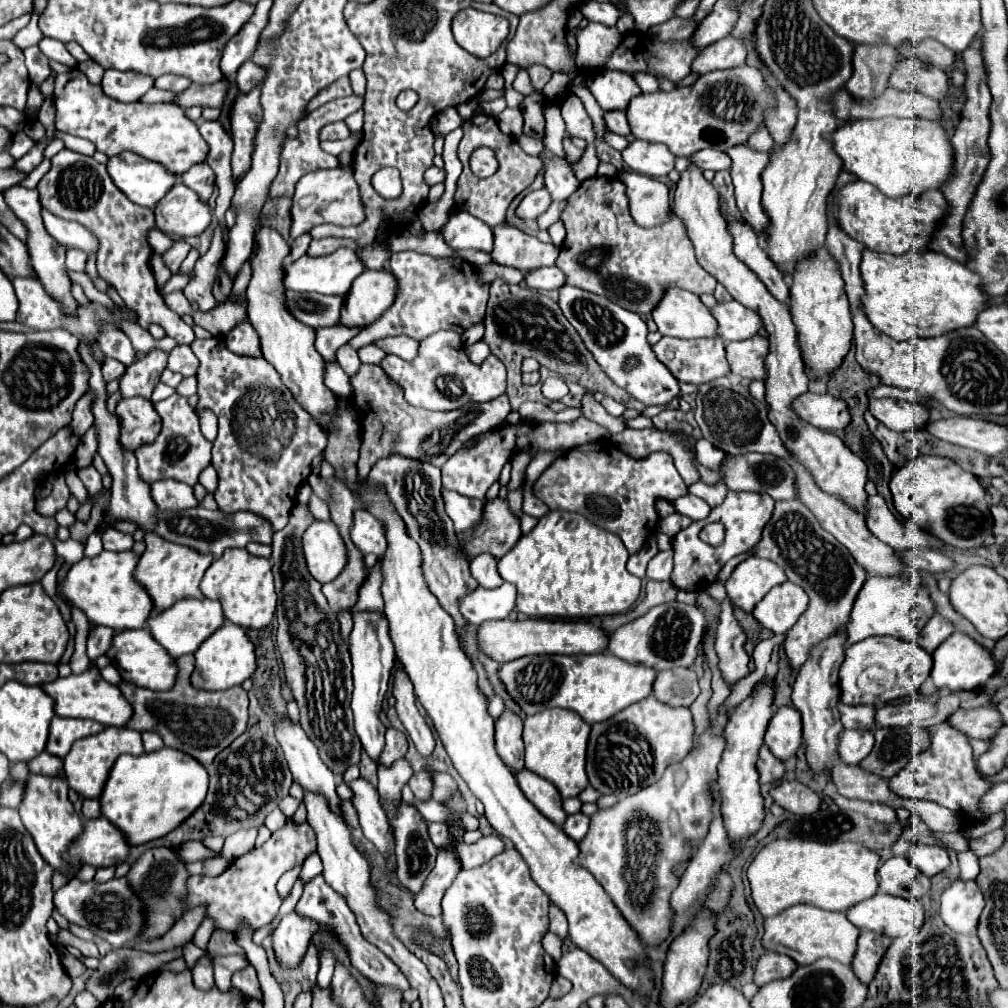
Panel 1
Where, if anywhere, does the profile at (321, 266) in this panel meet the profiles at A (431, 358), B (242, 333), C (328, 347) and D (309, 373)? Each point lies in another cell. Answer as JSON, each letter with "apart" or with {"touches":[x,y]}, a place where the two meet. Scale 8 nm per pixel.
{"A":"apart","B":"apart","C":"apart","D":{"touches":[284,276]}}

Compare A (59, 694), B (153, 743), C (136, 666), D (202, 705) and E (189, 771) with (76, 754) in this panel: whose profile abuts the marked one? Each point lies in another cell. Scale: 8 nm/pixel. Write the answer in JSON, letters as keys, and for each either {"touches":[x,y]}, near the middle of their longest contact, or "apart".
{"A":{"touches":[115,726]},"B":{"touches":[142,743]},"C":"apart","D":{"touches":[133,729]},"E":{"touches":[113,766]}}

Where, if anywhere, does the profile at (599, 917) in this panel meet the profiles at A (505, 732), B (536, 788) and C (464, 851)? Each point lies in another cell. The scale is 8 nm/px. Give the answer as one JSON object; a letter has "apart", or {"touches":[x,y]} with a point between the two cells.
{"A":{"touches":[497,750]},"B":{"touches":[533,803]},"C":{"touches":[499,836]}}

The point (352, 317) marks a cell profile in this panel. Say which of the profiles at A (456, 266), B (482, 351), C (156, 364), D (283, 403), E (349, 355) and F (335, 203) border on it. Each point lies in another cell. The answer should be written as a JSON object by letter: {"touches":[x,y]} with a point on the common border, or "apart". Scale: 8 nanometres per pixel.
{"A":{"touches":[392,303]},"B":"apart","C":"apart","D":"apart","E":"apart","F":"apart"}

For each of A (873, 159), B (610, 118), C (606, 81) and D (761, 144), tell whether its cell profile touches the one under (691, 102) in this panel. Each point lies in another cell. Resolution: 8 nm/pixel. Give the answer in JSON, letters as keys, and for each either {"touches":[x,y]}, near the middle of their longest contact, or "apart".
{"A":"apart","B":{"touches":[627,121]},"C":{"touches":[631,99]},"D":{"touches":[753,132]}}

